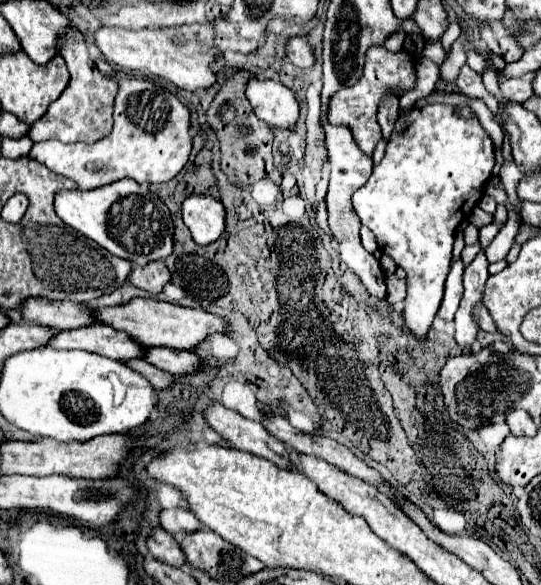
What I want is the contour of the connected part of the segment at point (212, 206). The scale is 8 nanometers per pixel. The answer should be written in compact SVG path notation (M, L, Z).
M190 195L182 203L182 219L198 245L210 245L224 231L224 205L214 197Z

